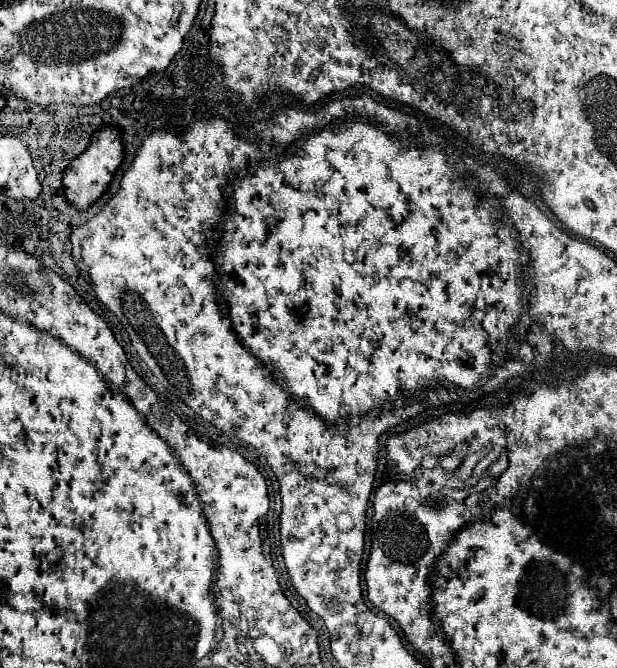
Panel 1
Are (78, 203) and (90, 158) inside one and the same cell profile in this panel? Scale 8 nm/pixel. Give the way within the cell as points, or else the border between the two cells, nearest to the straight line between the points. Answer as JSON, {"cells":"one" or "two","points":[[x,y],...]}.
{"cells":"one","points":[[84,181]]}

